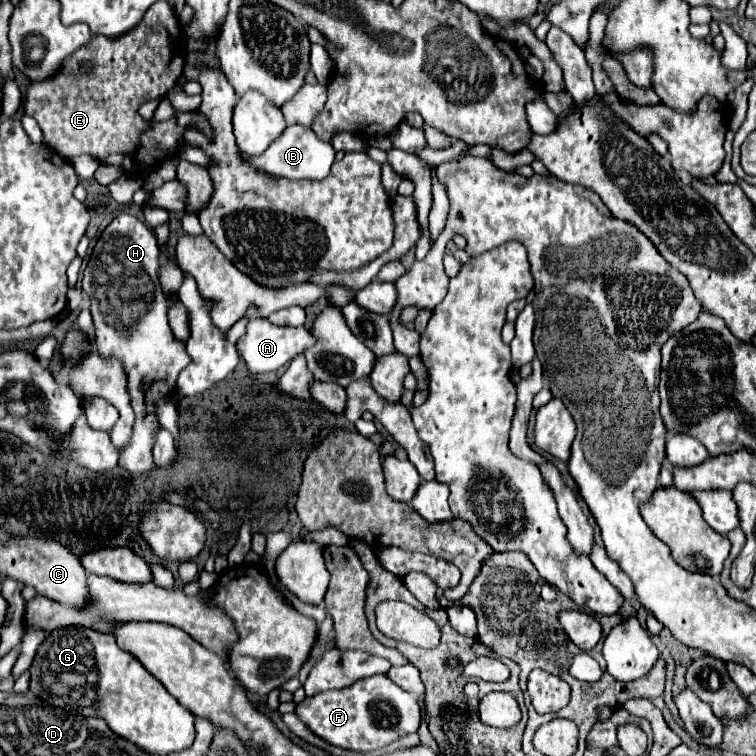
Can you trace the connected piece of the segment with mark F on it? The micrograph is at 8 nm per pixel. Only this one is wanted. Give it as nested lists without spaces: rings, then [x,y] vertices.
[[[387,674],[361,680],[353,684],[353,688],[327,690],[309,696],[295,706],[295,714],[313,734],[325,742],[355,752],[379,750],[401,736],[417,732],[421,726],[419,702],[409,692],[399,688]]]

